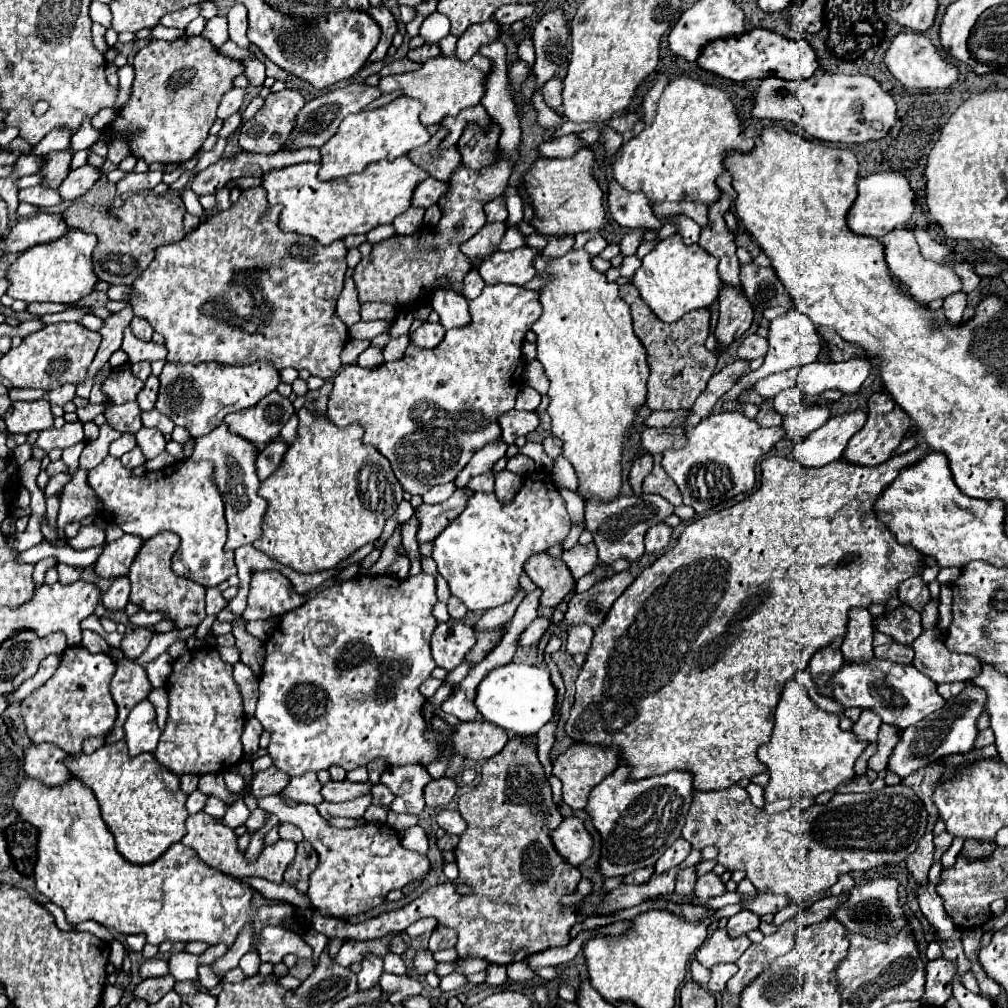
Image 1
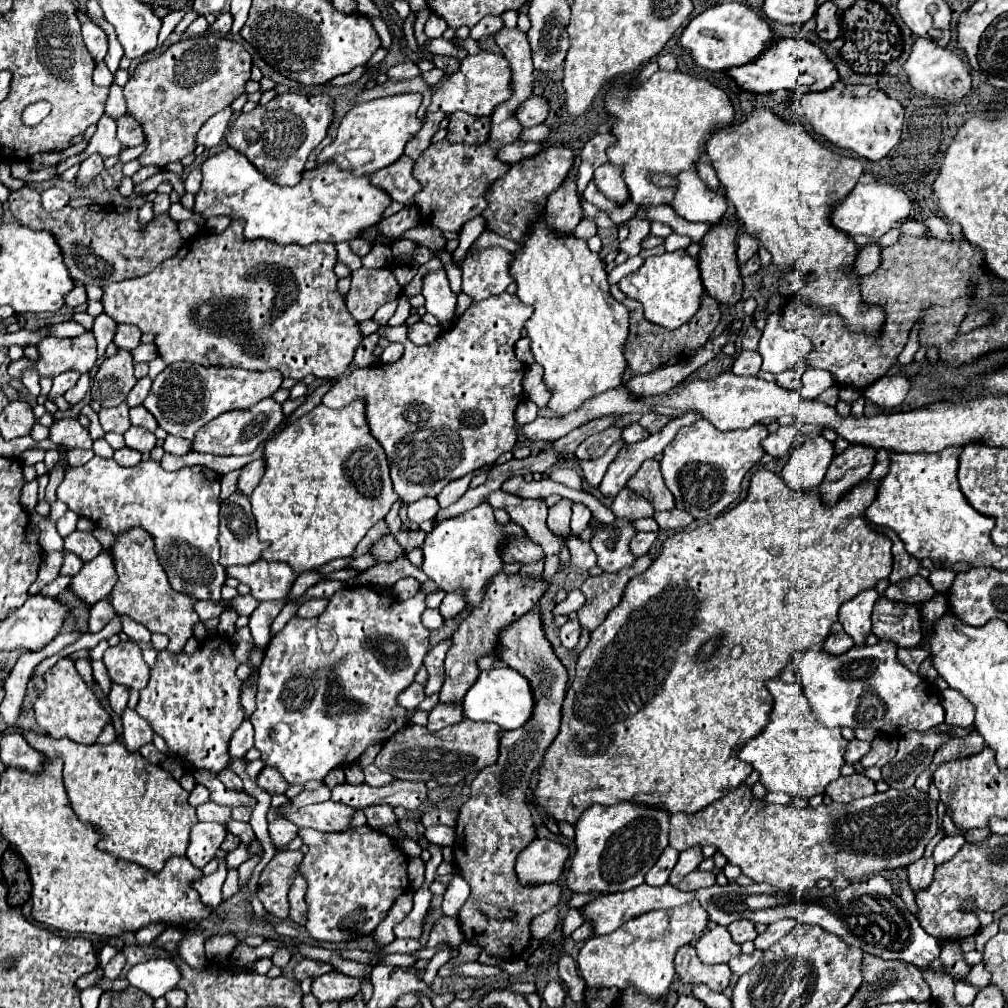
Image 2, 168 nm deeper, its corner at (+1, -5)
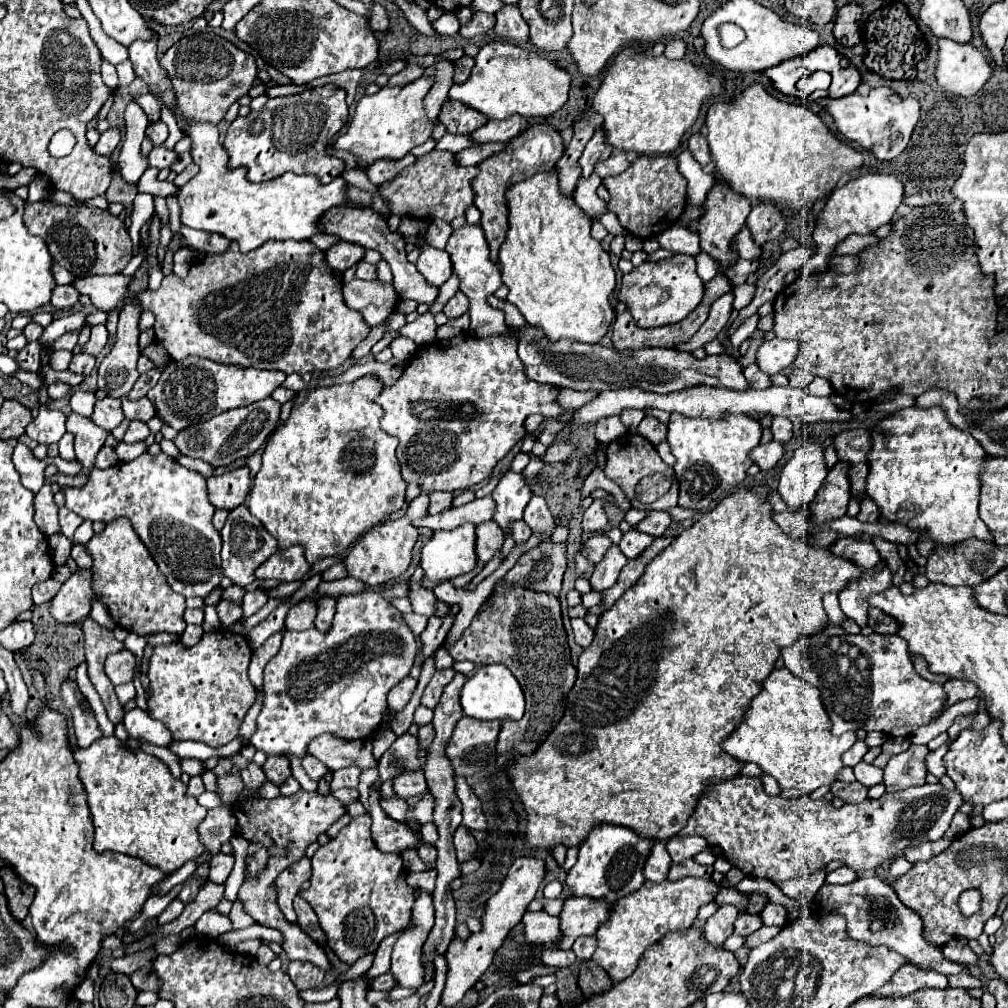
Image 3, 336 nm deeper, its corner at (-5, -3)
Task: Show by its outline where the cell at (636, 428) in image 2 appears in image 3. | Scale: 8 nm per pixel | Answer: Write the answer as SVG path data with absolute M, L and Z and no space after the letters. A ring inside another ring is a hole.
M626 410L626 412L620 414L622 424L624 424L626 430L632 432L632 434L638 432L638 424L642 422L642 418L644 418L644 412L642 412L642 410Z

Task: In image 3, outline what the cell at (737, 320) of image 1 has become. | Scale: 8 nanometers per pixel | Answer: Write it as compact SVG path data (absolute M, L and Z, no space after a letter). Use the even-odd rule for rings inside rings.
M716 182L714 192L710 192L706 198L706 212L704 212L702 220L696 220L688 226L700 234L700 248L718 262L718 274L726 274L728 268L732 264L736 264L736 260L738 260L738 254L732 250L732 244L734 244L734 236L744 228L750 208L752 206L744 196L736 194L722 182Z

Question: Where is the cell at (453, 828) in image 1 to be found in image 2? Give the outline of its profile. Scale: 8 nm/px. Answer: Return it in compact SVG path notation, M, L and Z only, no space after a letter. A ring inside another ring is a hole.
M430 826L424 830L424 838L430 844L438 844L438 846L452 846L454 844L454 828L450 826Z

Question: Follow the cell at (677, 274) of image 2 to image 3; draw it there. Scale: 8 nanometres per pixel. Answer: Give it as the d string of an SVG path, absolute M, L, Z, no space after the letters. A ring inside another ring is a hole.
M674 254L658 262L644 262L632 272L624 274L618 298L628 304L628 310L640 328L654 328L684 320L700 304L702 294L704 282L696 274L694 256Z

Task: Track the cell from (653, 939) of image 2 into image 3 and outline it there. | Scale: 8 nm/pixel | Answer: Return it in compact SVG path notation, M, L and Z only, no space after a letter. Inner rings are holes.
M692 876L682 878L678 882L670 882L670 880L664 880L660 884L644 882L640 890L624 896L614 904L614 912L610 914L610 920L602 924L600 930L596 932L598 948L592 960L600 968L604 968L614 982L622 982L634 972L648 946L658 944L668 932L690 930L690 926L698 918L698 910L712 902L718 890L719 886L712 880L700 880Z

